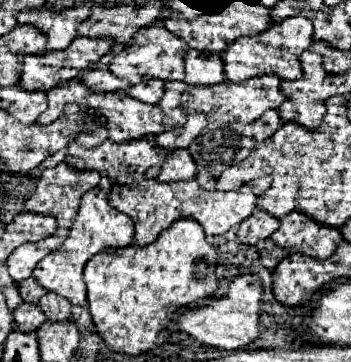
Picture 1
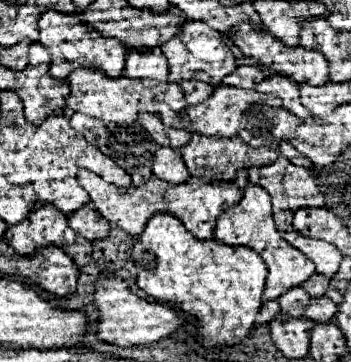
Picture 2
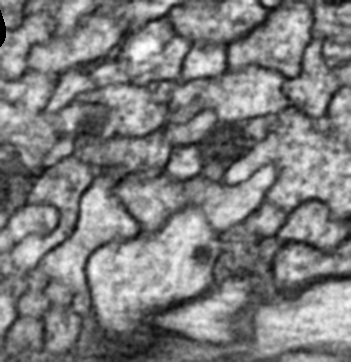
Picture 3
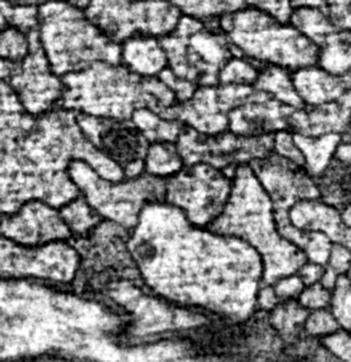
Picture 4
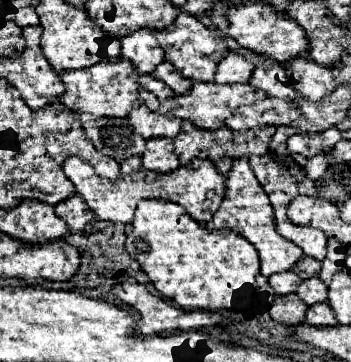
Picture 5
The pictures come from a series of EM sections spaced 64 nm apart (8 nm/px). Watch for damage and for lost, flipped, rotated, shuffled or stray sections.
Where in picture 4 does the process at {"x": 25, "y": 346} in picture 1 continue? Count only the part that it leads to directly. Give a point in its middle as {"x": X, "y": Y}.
{"x": 320, "y": 322}

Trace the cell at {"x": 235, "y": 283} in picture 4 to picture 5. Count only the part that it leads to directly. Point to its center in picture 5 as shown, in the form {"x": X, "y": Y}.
{"x": 198, "y": 269}

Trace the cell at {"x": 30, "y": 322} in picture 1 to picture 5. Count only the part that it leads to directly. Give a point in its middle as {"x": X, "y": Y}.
{"x": 312, "y": 291}

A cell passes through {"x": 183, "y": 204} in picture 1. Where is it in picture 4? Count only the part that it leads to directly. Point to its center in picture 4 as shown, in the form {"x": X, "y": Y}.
{"x": 201, "y": 190}

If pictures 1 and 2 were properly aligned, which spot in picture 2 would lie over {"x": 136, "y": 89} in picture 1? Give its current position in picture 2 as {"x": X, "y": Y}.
{"x": 214, "y": 89}

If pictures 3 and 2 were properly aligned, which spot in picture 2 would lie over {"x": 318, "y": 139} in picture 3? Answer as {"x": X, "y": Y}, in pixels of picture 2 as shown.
{"x": 32, "y": 139}

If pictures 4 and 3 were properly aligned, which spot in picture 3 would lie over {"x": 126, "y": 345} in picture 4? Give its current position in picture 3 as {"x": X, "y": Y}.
{"x": 224, "y": 345}

